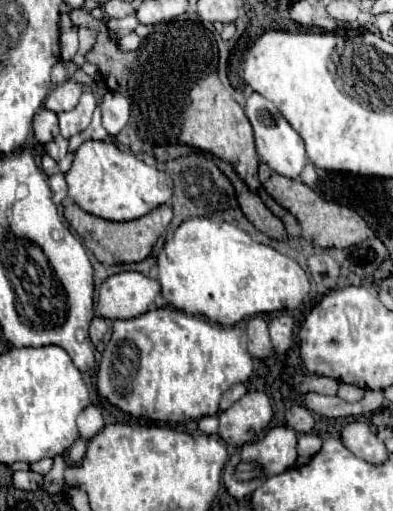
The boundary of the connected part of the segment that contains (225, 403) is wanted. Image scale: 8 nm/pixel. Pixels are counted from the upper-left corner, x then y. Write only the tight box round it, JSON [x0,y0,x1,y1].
[220,384,248,412]

